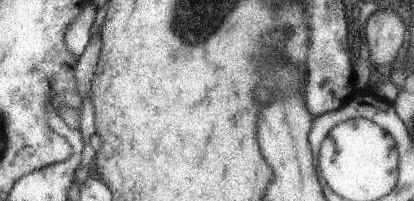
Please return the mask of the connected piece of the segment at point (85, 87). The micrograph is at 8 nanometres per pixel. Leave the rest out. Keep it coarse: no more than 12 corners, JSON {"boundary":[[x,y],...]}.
{"boundary":[[102,32],[91,36],[76,66],[77,90],[92,92],[92,80],[103,52]]}

